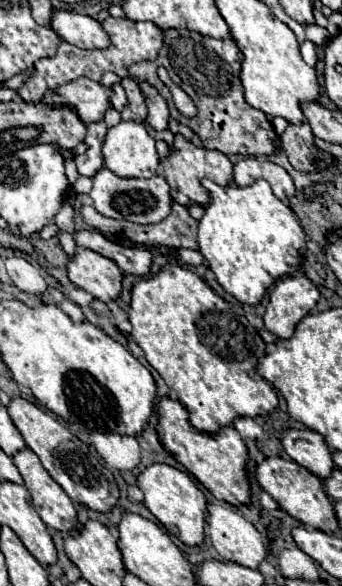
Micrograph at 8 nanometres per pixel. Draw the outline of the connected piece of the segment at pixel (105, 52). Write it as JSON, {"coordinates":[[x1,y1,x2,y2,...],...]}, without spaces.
{"coordinates":[[108,17,104,23,104,31,110,35,110,47,102,49,102,51,86,51,86,49,78,49,70,43,62,43,58,47,58,53,52,59,40,59,36,63,36,73,32,75,30,81,26,81,18,93,24,101,40,101,40,95,48,89,48,87,58,87,62,83,74,81,78,77,88,77,92,81,100,81,102,75,106,71,112,71,120,77,128,77,128,67,132,63,140,63,140,61,154,61,160,47,162,47,162,29,158,29,154,23,144,21,144,23,136,23,130,19,114,19]]}

